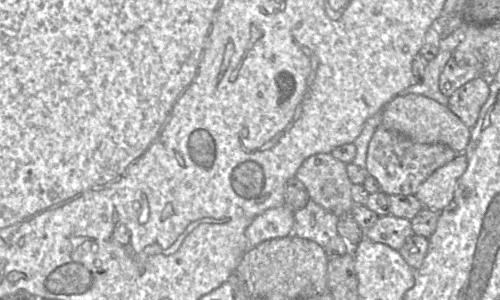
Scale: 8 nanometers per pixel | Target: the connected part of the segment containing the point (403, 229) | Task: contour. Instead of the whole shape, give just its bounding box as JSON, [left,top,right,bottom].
[364,214,414,251]

